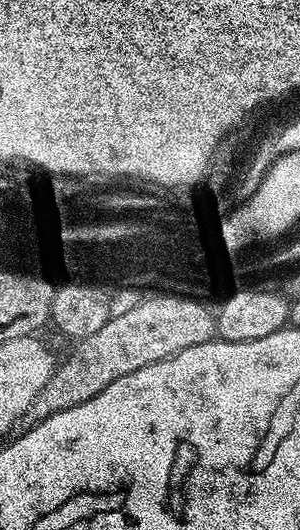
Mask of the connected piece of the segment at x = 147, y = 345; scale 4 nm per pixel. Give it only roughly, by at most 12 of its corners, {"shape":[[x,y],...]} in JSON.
{"shape":[[146,298],[77,339],[21,420],[211,341],[194,298]]}

